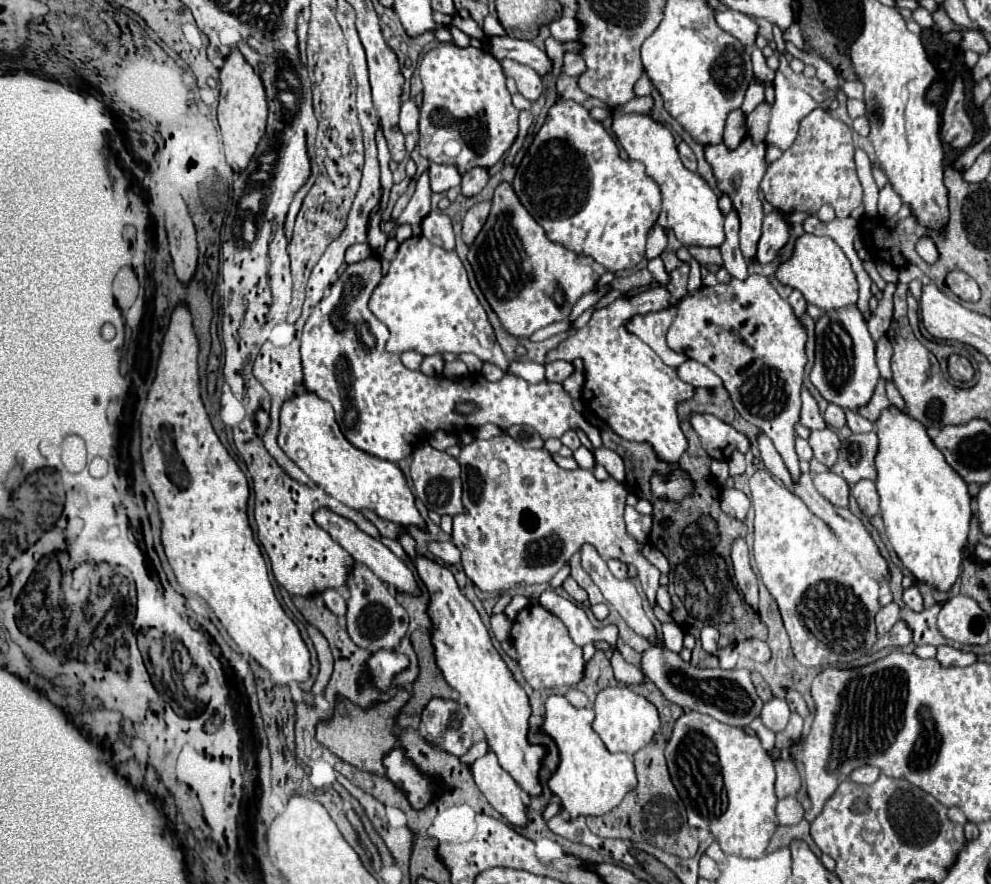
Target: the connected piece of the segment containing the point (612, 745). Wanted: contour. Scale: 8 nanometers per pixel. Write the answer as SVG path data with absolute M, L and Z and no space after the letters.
M628 686L604 688L596 696L594 710L596 710L596 720L594 720L592 728L602 738L602 742L606 744L606 748L610 752L636 754L660 730L660 716L658 716L656 706L652 702L648 702L644 696L632 692Z

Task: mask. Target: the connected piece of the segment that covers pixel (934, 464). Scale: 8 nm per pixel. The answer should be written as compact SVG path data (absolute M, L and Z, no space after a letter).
M894 406L884 410L876 422L876 434L880 442L876 488L886 536L904 568L908 568L920 584L950 592L960 576L962 550L968 546L972 518L968 486L932 444L926 428L906 412Z

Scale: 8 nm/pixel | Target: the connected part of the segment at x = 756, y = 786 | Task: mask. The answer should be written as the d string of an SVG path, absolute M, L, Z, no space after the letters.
M684 712L672 730L666 744L666 762L672 782L686 806L688 824L694 828L704 828L714 834L720 848L726 854L742 858L760 858L766 854L766 846L776 830L776 794L774 794L774 760L762 748L758 736L746 734L742 728L722 724L712 716L700 712Z

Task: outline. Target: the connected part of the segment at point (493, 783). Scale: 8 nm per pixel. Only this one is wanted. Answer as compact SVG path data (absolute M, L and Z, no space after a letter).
M488 752L470 766L476 786L486 796L496 812L500 812L512 826L526 826L526 806L522 800L522 788L514 778L500 768L496 754Z

